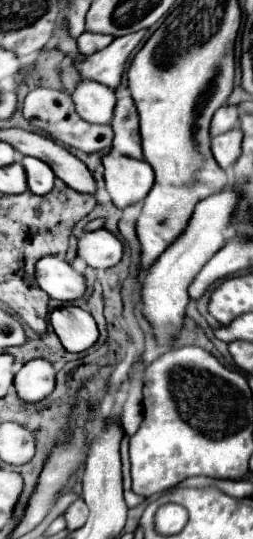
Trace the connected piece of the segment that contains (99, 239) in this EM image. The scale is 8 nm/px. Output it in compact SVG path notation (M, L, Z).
M105 227L79 237L79 255L93 269L109 269L123 257L123 243Z

